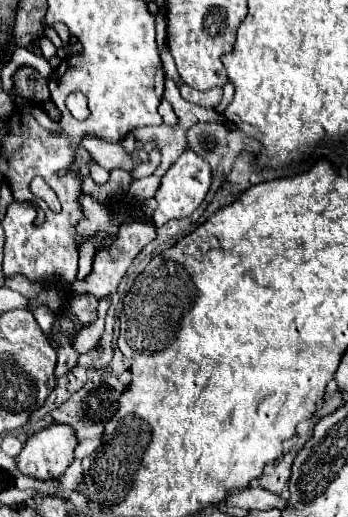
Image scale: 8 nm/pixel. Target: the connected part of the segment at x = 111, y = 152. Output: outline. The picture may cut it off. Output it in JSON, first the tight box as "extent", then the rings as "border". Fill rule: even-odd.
{"extent":[82,136,142,172],"border":[[[84,136],[82,138],[82,146],[88,150],[88,154],[92,156],[92,160],[96,164],[100,164],[106,170],[114,170],[114,168],[122,168],[126,172],[132,172],[142,160],[134,154],[128,154],[122,144],[106,144],[106,140],[94,138],[94,136]]]}

